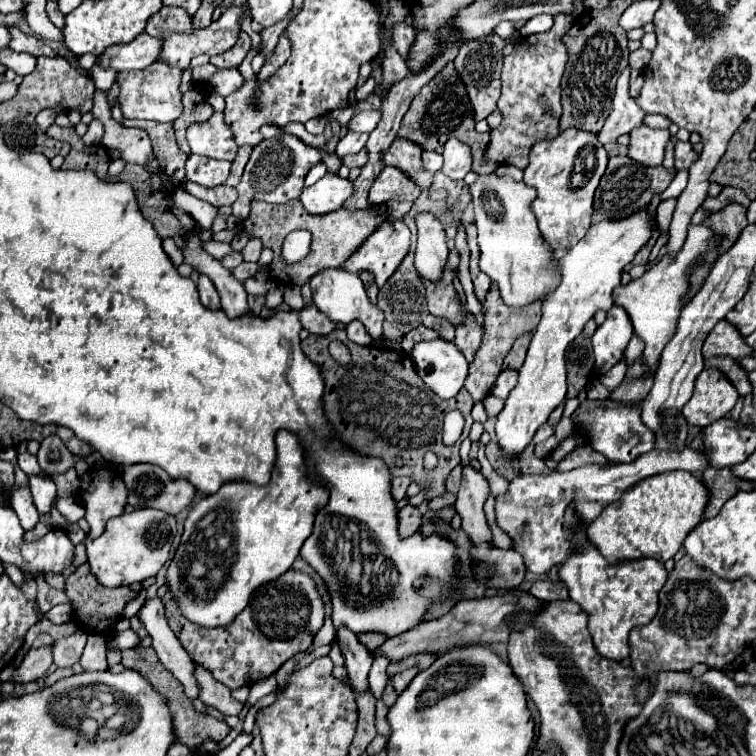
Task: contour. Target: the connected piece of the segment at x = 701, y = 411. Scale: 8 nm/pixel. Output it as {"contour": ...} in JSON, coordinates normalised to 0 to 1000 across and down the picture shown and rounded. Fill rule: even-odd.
{"contour":[[[929,491],[921,501],[921,512],[915,520],[915,528],[905,536],[902,549],[910,557],[910,562],[934,565],[937,560],[944,560],[955,554],[976,530],[974,512],[952,496],[952,491]]]}

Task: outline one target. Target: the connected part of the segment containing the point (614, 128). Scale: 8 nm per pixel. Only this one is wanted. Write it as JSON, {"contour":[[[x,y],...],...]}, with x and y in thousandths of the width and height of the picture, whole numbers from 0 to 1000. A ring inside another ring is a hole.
{"contour":[[[828,89],[823,99],[817,102],[815,126],[810,134],[810,149],[802,157],[802,165],[796,168],[791,187],[794,189],[815,189],[815,184],[841,168],[849,165],[852,147],[841,139],[841,134],[831,126],[831,99],[833,91]]]}

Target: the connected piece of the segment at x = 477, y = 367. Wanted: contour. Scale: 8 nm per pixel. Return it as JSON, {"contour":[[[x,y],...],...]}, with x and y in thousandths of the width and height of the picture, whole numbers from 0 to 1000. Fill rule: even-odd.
{"contour":[[[651,380],[646,385],[646,390],[643,390],[638,414],[640,414],[640,435],[643,435],[643,443],[640,443],[640,451],[638,451],[632,467],[630,467],[627,480],[622,483],[622,491],[619,491],[619,499],[616,499],[616,507],[614,507],[614,515],[624,522],[627,530],[635,530],[635,528],[640,528],[648,520],[656,499],[661,496],[664,478],[672,470],[680,448],[685,443],[690,443],[690,440],[701,440],[701,438],[709,435],[709,430],[714,425],[714,417],[717,417],[717,398],[706,398],[706,401],[701,401],[696,406],[680,409],[680,406],[667,403],[659,380]]]}

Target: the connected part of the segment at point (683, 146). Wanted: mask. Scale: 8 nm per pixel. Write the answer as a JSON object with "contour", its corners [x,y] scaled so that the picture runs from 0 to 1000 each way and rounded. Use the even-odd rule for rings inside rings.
{"contour":[[[894,187],[892,192],[892,221],[899,226],[899,224],[910,224],[918,213],[921,213],[923,202],[915,200],[915,192],[913,189],[902,189],[902,187]]]}

